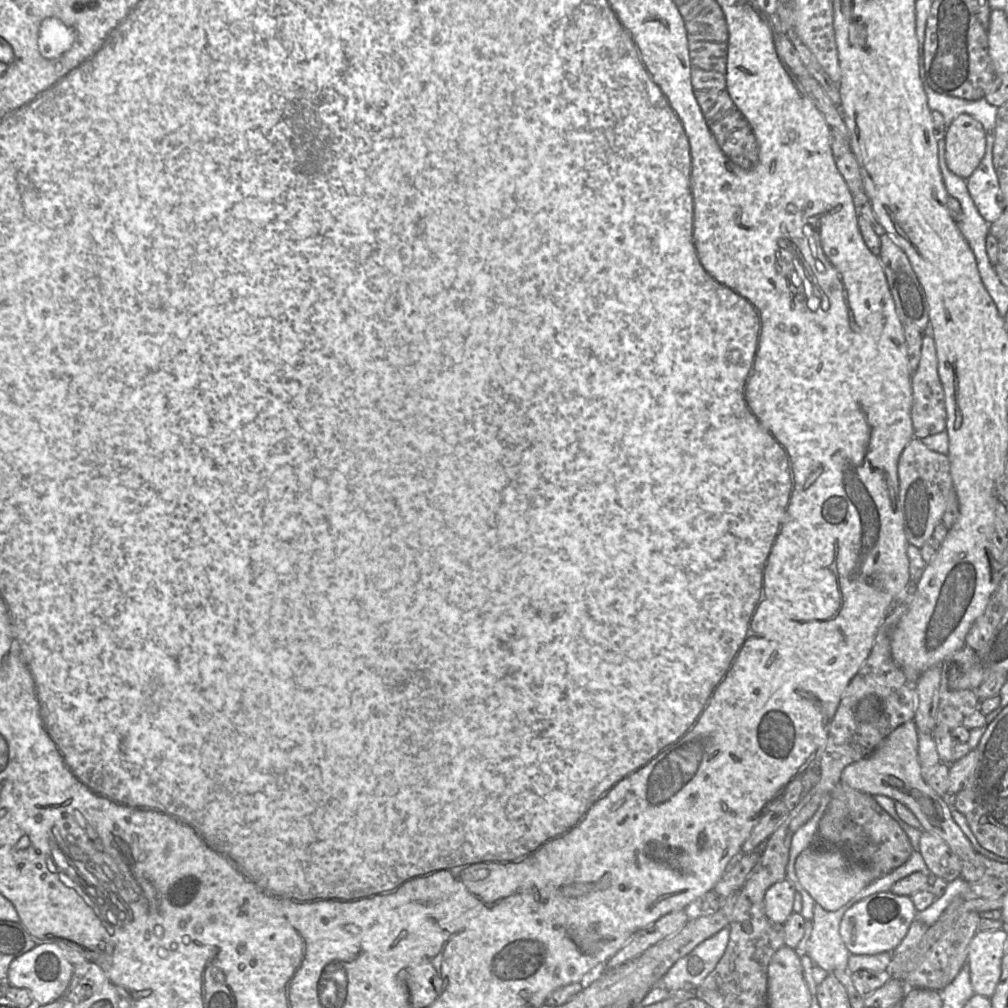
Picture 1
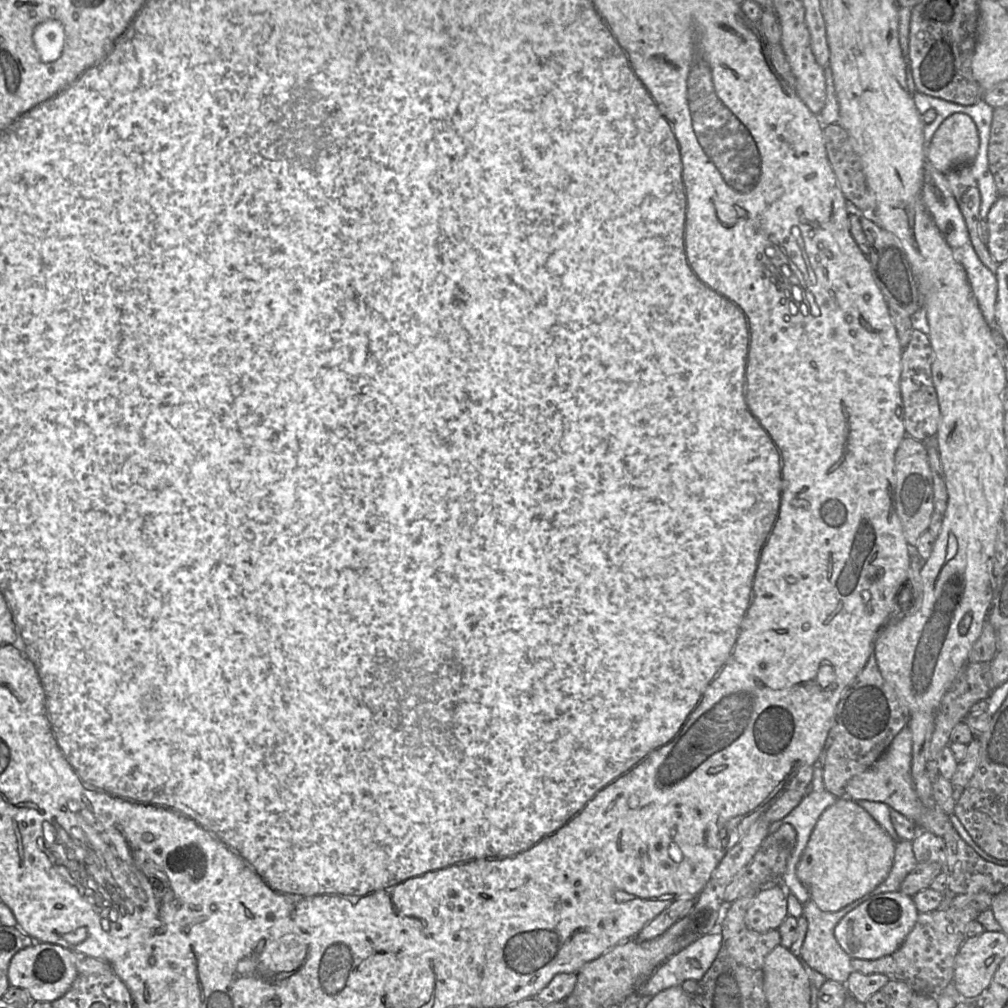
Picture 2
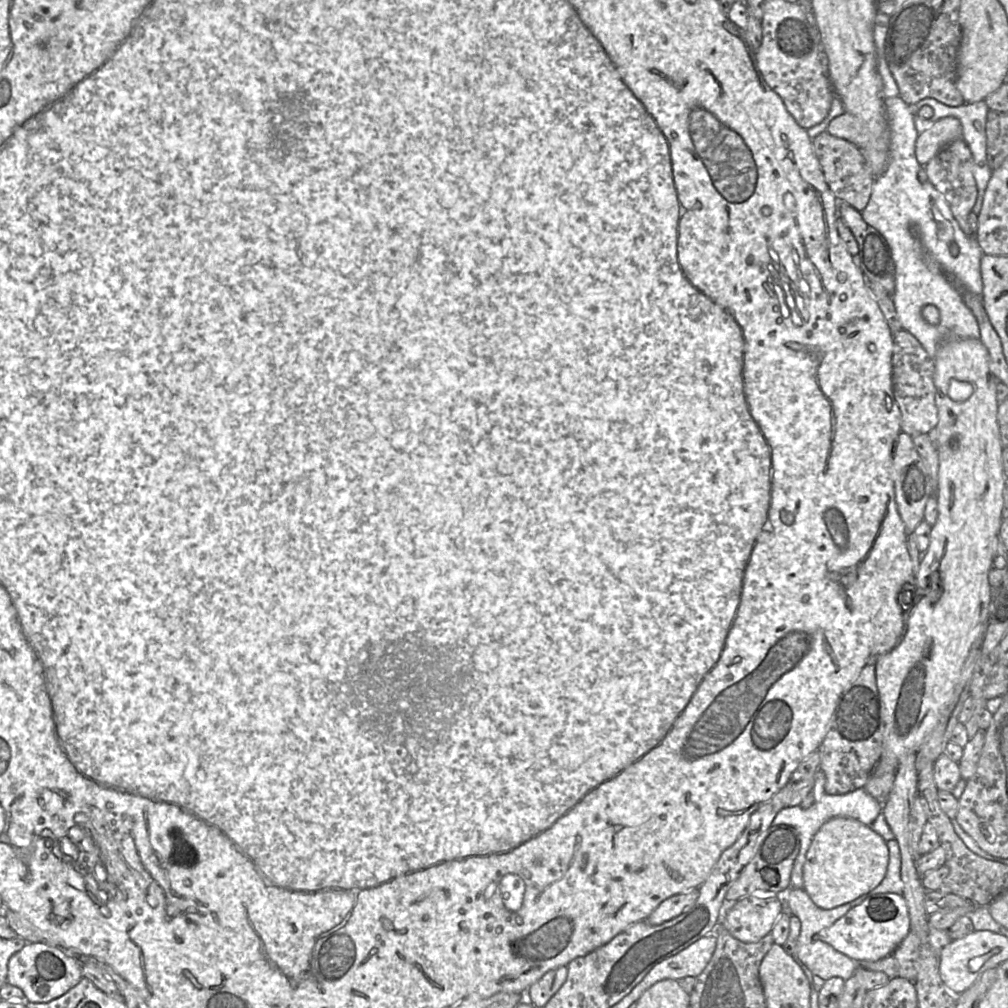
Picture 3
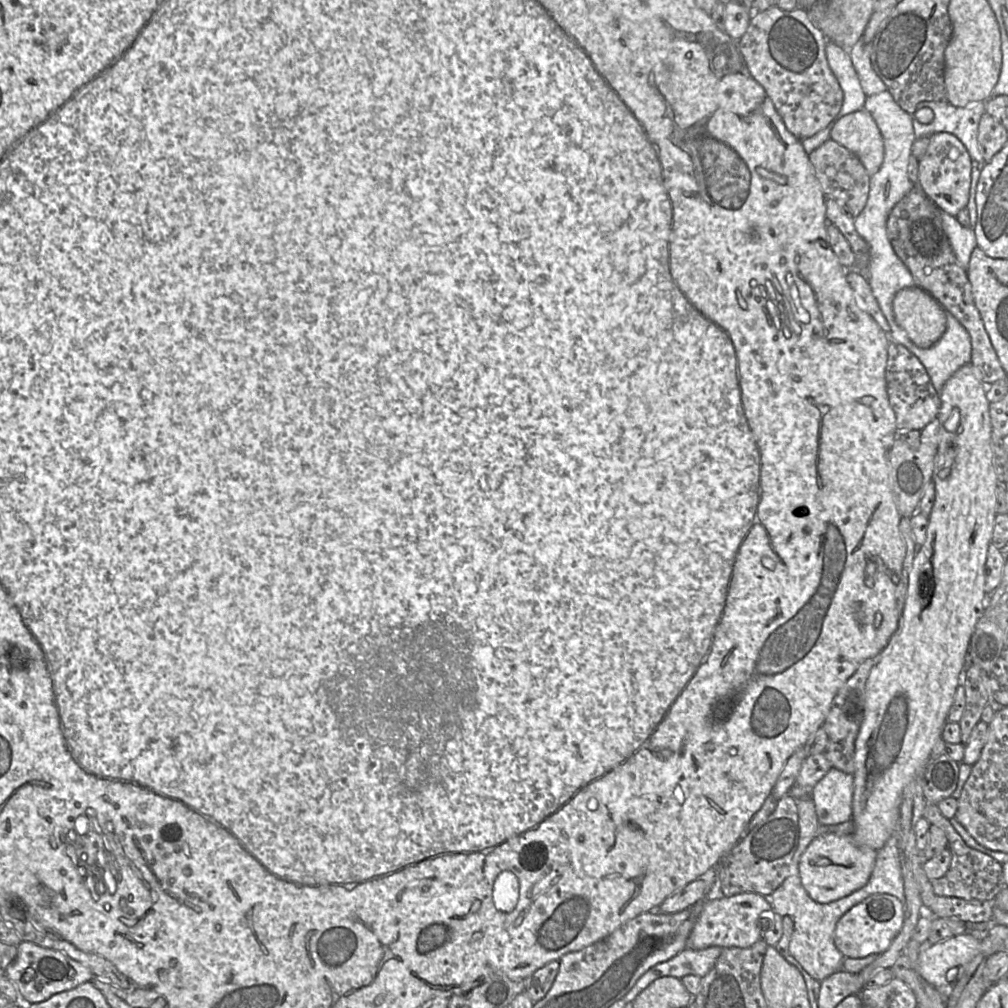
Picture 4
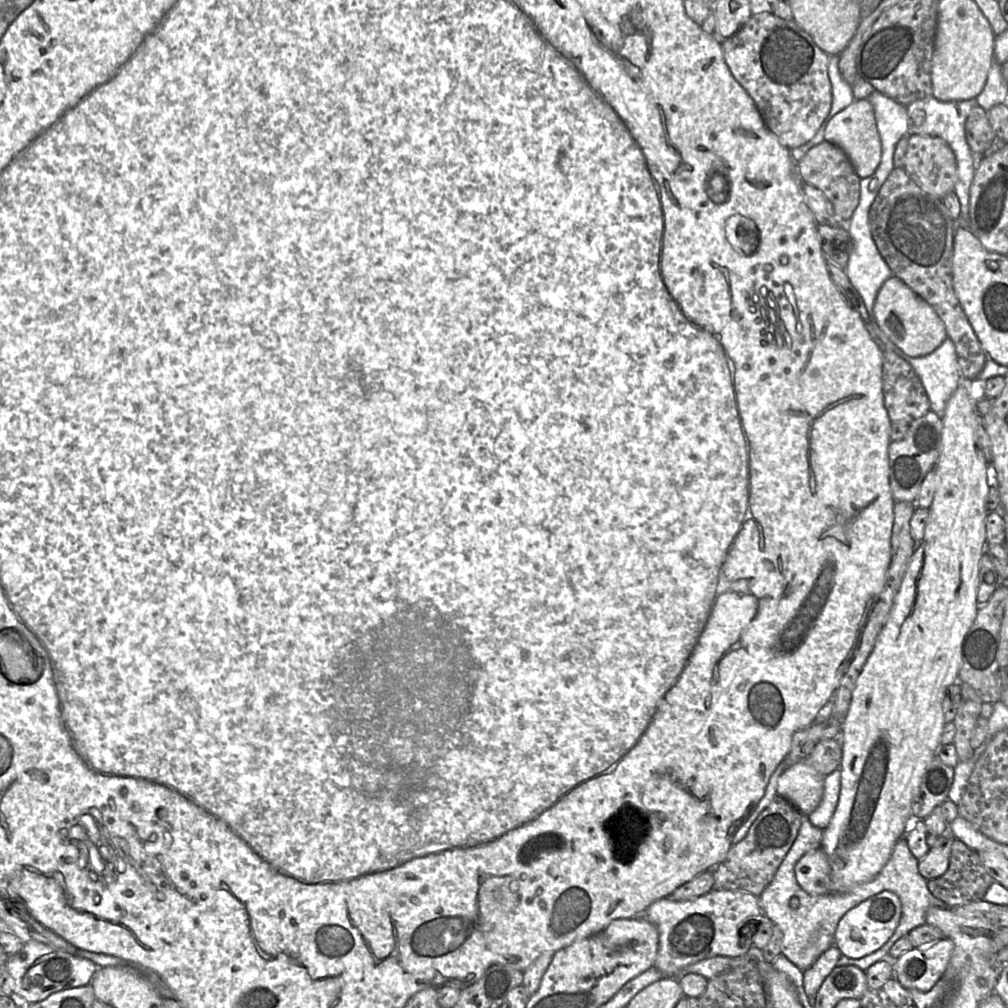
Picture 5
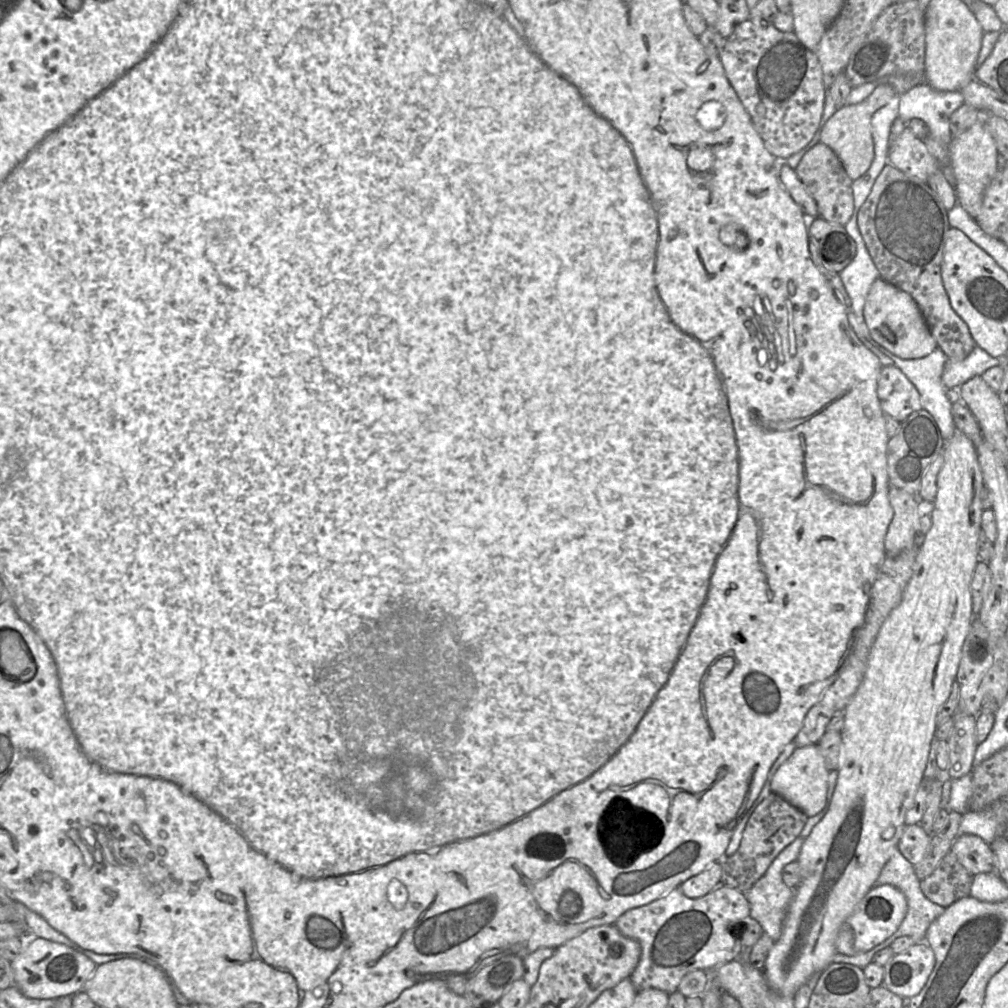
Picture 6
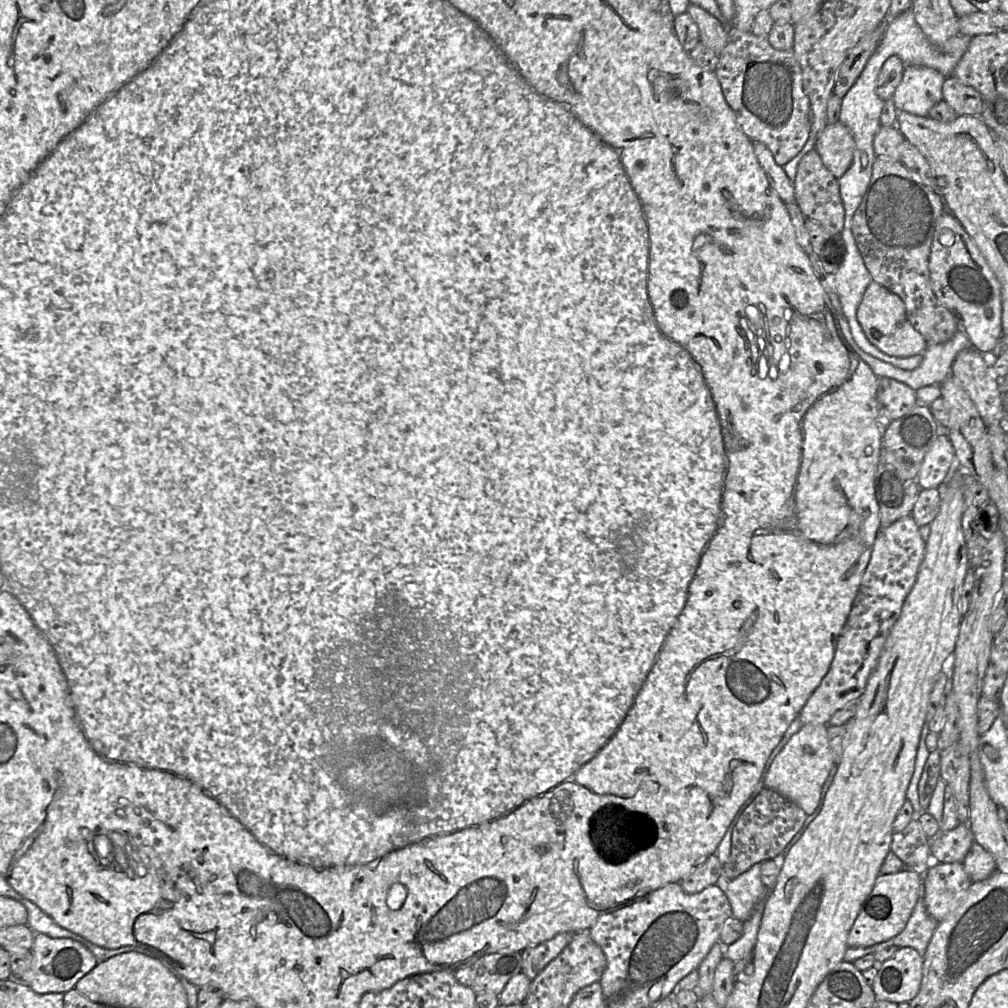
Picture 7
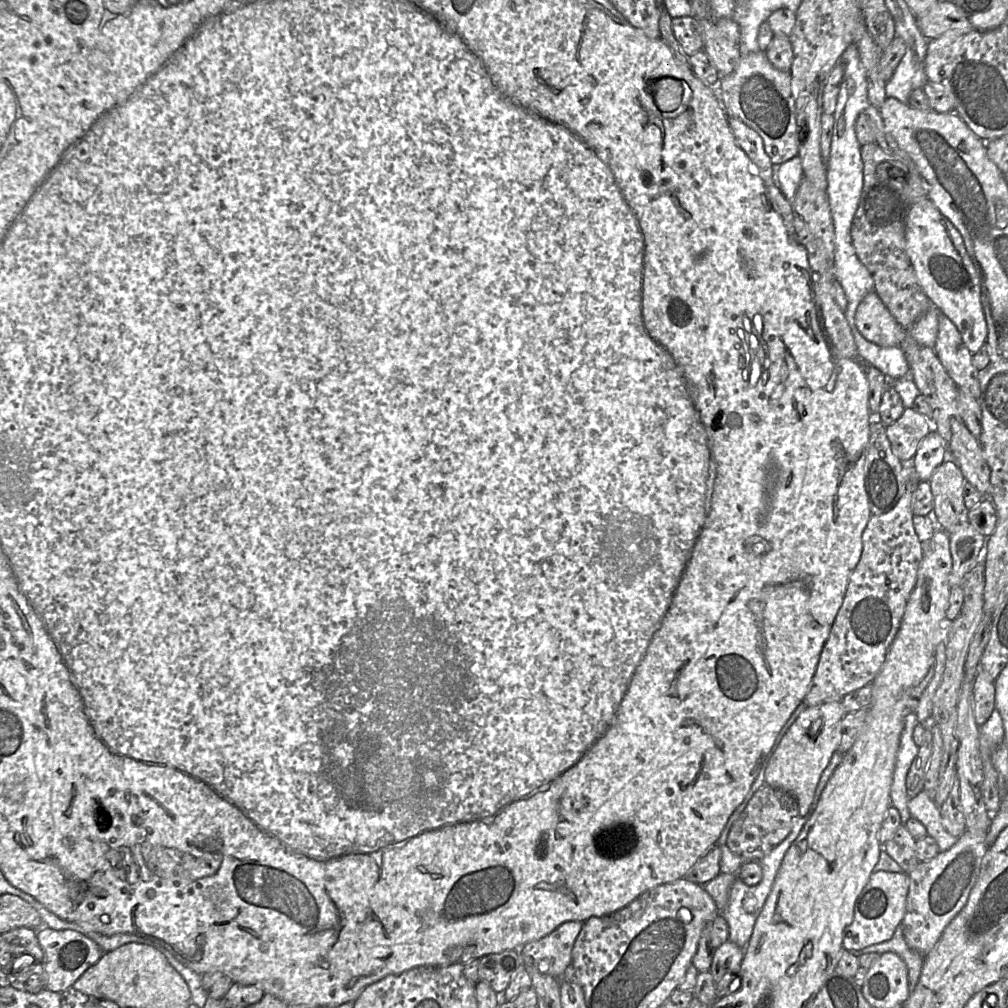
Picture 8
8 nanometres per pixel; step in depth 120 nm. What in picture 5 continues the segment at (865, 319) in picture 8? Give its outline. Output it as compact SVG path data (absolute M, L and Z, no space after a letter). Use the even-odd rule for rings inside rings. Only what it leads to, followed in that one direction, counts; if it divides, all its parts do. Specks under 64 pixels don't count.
M895 276L887 279L879 289L873 315L882 333L909 357L926 356L947 338L945 325L933 307Z

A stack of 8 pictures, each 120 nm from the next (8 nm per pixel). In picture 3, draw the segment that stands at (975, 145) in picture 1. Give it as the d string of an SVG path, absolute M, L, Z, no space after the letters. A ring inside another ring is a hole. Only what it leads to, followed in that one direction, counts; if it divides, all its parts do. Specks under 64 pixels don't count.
M952 116L938 120L930 129L918 135L916 158L925 166L945 145L956 139L962 139L961 122Z

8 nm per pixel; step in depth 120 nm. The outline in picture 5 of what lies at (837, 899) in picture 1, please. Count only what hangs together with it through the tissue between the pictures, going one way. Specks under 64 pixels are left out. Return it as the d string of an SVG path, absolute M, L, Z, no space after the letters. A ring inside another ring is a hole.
M821 848L803 855L795 865L795 877L800 887L811 895L831 893L831 867Z

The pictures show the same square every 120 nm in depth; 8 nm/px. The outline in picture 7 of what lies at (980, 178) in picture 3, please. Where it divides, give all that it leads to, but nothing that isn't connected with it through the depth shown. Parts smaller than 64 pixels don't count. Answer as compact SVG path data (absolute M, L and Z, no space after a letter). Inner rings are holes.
M905 67L902 80L892 96L894 106L898 111L927 117L930 109L943 100L945 78L932 68Z

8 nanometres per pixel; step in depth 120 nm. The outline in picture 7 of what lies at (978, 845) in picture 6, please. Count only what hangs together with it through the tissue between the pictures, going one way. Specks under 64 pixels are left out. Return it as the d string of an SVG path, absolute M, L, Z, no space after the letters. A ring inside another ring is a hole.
M968 822L959 824L950 831L941 833L939 830L930 839L931 858L940 863L963 863L974 843L973 832Z

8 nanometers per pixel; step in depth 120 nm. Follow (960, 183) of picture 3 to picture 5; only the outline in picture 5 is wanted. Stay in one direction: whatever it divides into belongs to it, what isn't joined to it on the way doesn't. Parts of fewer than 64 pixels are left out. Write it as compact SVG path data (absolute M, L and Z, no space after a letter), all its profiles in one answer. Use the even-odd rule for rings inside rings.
M909 135L903 169L930 195L943 199L947 193L954 191L957 181L956 157L940 137Z

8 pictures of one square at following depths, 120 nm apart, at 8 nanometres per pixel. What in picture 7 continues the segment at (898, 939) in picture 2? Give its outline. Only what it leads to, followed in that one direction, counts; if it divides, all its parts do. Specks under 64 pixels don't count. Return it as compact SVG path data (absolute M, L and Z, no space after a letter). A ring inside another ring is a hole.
M910 869L879 874L848 933L848 947L870 947L898 935L905 928L918 899L922 897L922 876Z

